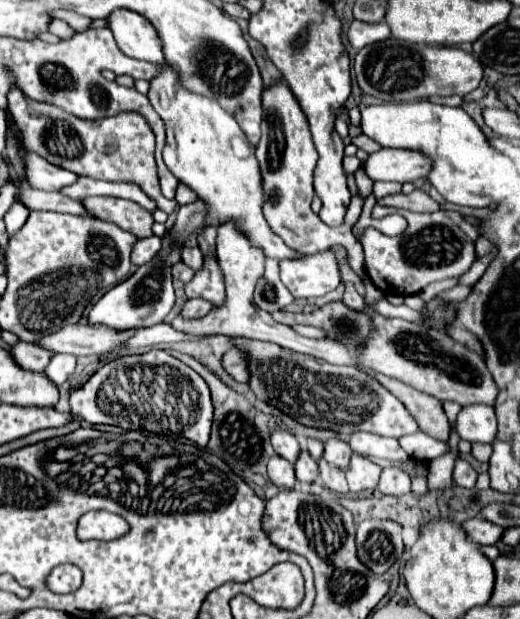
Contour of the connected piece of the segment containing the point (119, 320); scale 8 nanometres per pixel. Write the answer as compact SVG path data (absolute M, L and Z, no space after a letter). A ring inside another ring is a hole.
M196 199L194 203L182 205L176 215L174 227L168 231L166 237L162 237L162 249L156 253L156 257L142 267L136 269L134 275L130 275L126 281L112 287L88 313L90 323L104 323L114 329L132 329L132 327L152 327L156 323L162 323L164 317L170 313L174 305L174 289L172 289L172 265L176 265L184 247L184 241L194 233L202 231L208 223L208 203L202 199Z

